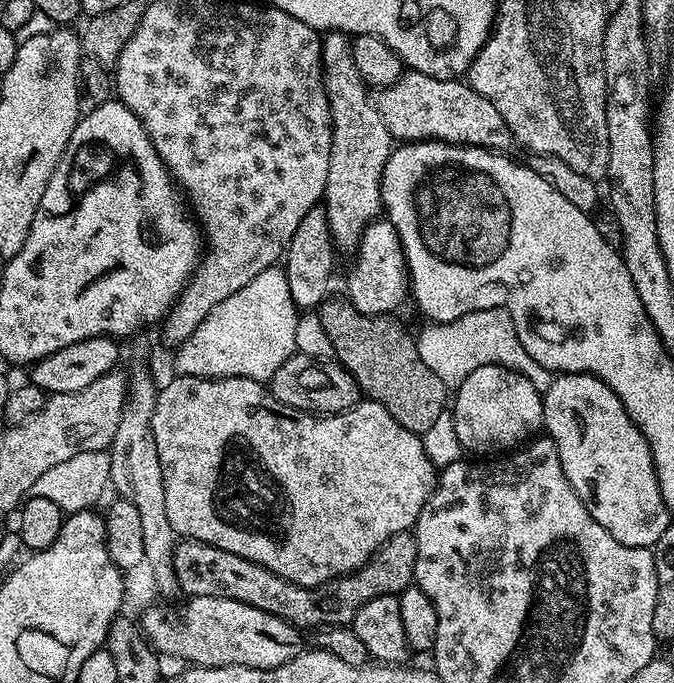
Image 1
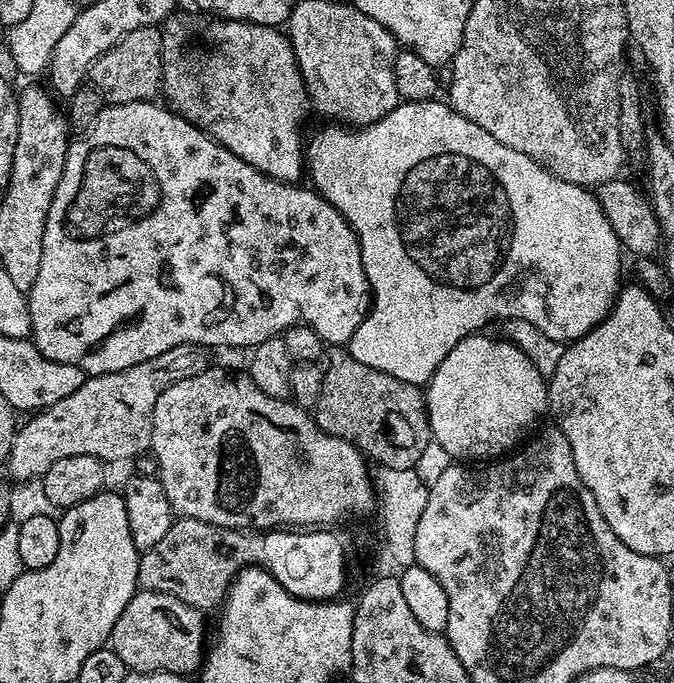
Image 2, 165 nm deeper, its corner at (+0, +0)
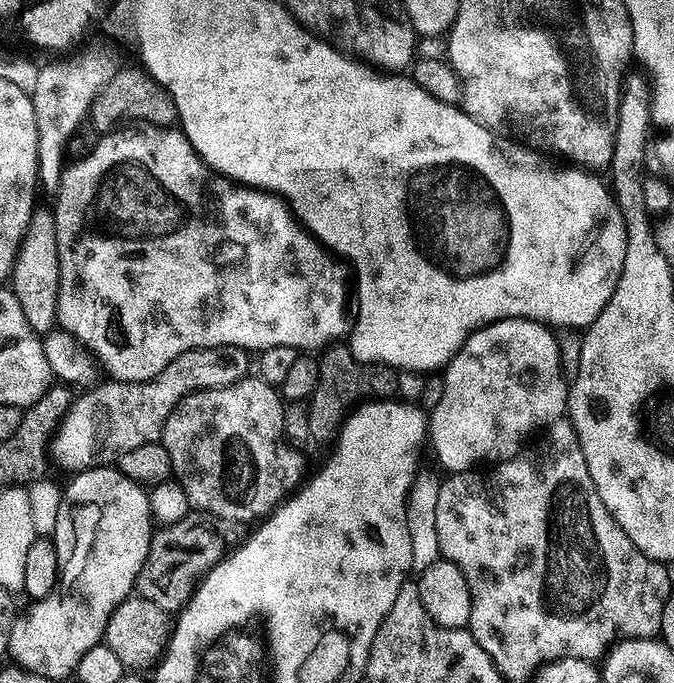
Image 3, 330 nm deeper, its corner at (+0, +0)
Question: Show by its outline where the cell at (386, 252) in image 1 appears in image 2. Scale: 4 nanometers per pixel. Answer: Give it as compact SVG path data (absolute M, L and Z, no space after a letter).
M139 100L101 107L96 121L69 143L64 169L50 202L46 230L42 234L42 263L38 265L34 284L26 293L32 323L30 339L45 360L66 362L70 366L78 366L88 376L101 376L138 366L138 362L158 358L158 354L166 354L166 350L183 344L202 344L209 350L251 350L267 339L279 337L295 324L312 327L325 345L347 345L354 330L358 330L361 322L368 317L372 290L368 287L366 270L362 266L356 231L349 226L346 218L342 218L342 214L330 206L326 197L311 187L299 188L299 183L275 180L262 174L226 150L226 146L213 140L197 124L191 124L185 116L173 112L171 107L156 103Z

